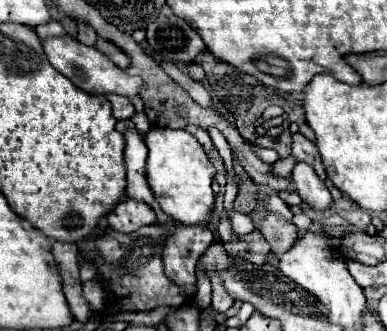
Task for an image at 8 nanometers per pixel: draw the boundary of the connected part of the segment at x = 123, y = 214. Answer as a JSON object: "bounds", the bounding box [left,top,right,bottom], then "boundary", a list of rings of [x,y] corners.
{"bounds":[106,199,156,233],"boundary":[[[126,199],[126,201],[120,201],[106,215],[106,219],[108,219],[110,229],[120,231],[120,233],[130,233],[130,231],[136,231],[136,229],[140,229],[144,225],[154,225],[156,215],[146,203]]]}

